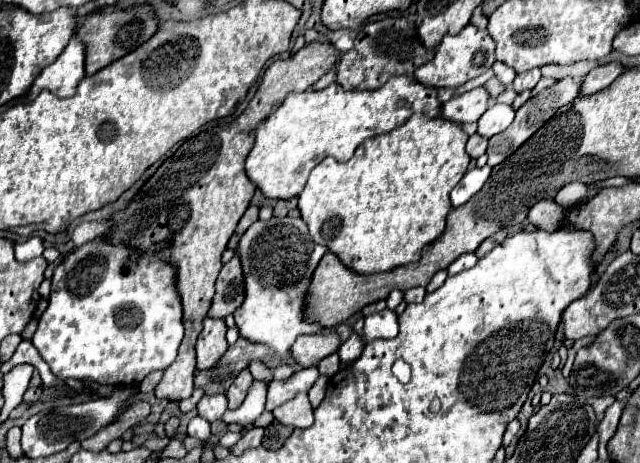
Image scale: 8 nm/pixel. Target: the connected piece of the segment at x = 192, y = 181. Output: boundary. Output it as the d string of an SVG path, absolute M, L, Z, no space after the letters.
M310 43L290 59L274 61L264 71L252 101L240 117L226 125L218 125L218 131L216 127L210 127L186 139L142 185L128 207L112 213L110 221L114 225L106 235L102 235L104 239L112 245L126 245L136 253L168 243L168 247L160 247L158 255L176 269L176 289L182 299L182 323L186 333L176 361L164 371L162 381L154 389L158 399L184 401L194 391L194 343L212 303L214 283L222 269L220 257L256 191L244 173L244 159L254 145L254 129L258 121L278 109L288 93L306 91L312 87L336 63L338 57L340 53L330 43Z

